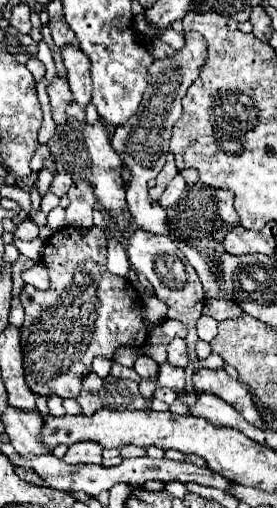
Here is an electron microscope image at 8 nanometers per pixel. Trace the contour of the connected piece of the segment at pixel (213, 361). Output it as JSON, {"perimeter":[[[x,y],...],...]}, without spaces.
{"perimeter":[[[211,354],[209,358],[197,360],[197,364],[193,366],[193,372],[201,370],[201,368],[221,368],[221,366],[223,366],[223,358],[219,358],[217,354]]]}

